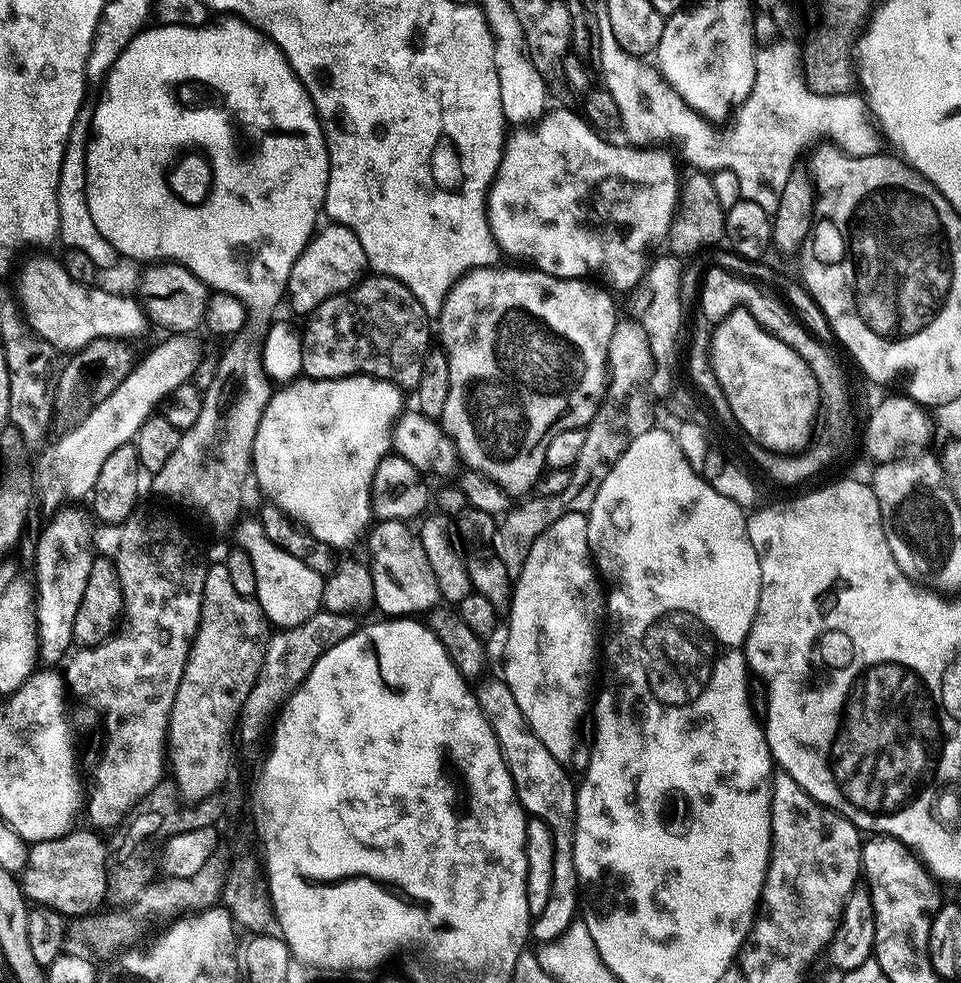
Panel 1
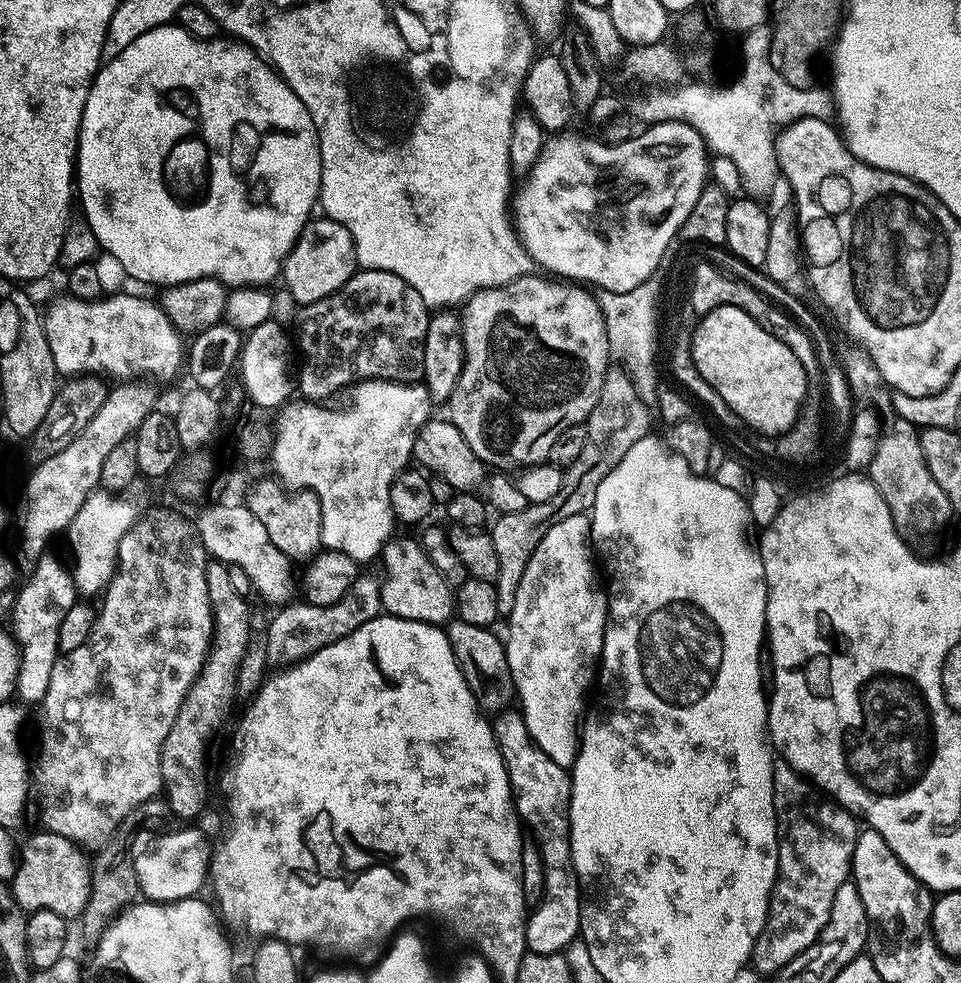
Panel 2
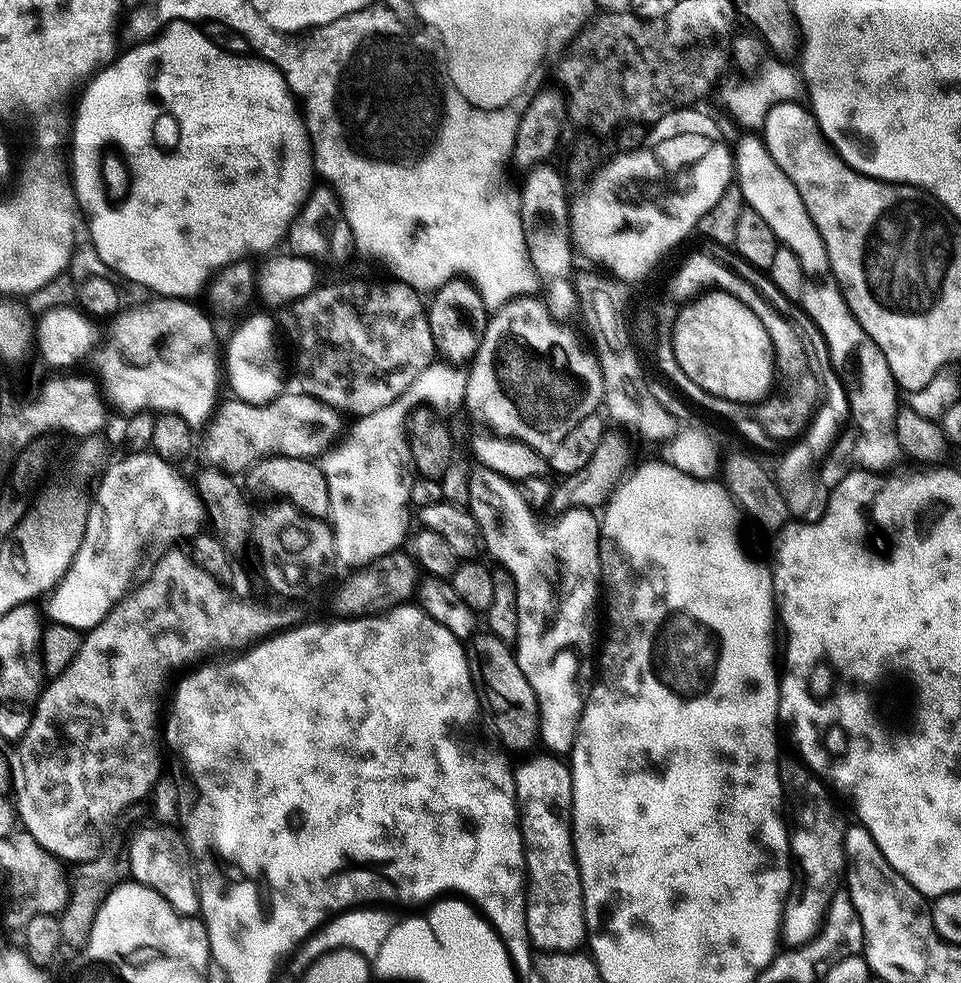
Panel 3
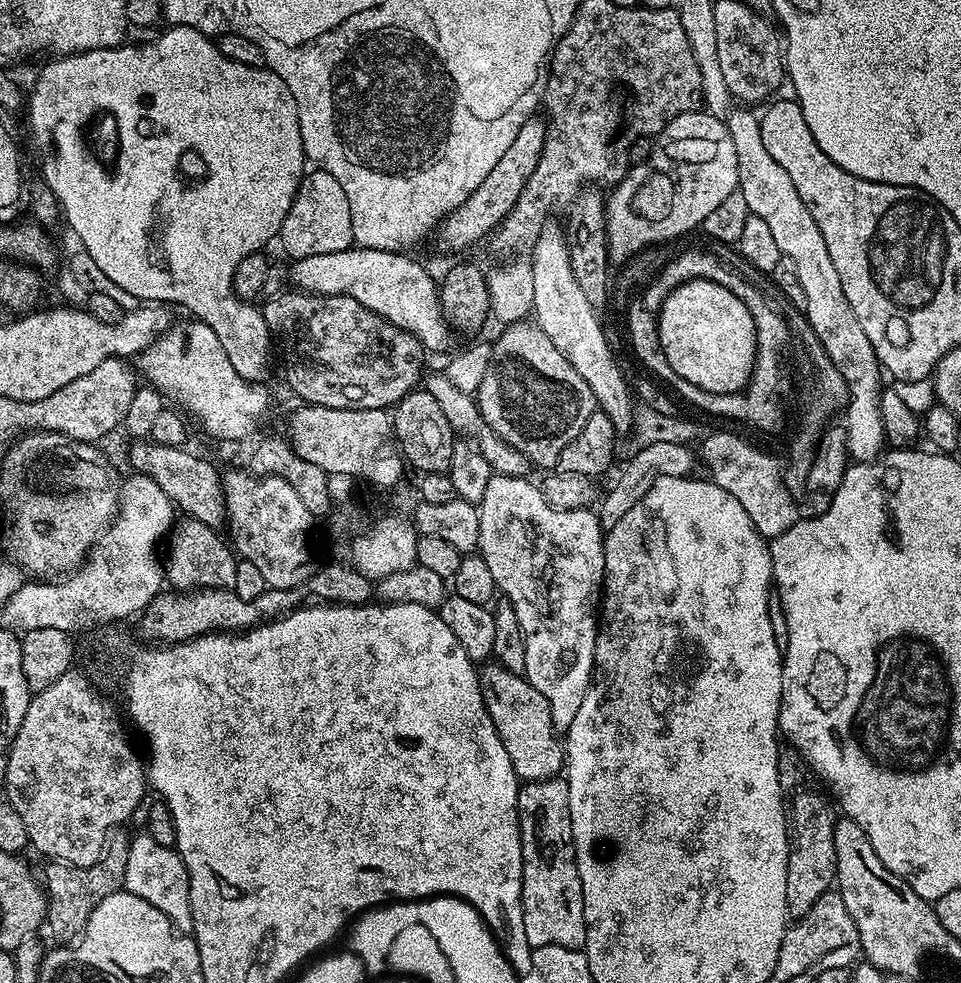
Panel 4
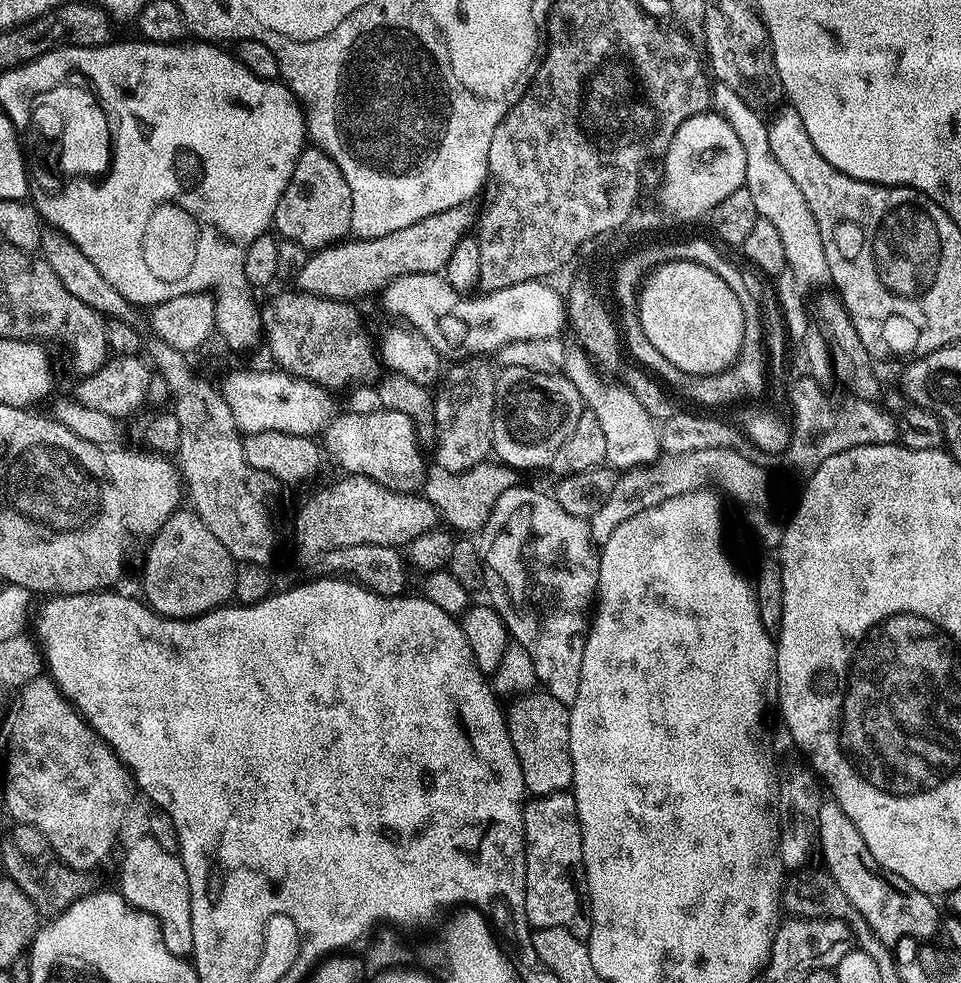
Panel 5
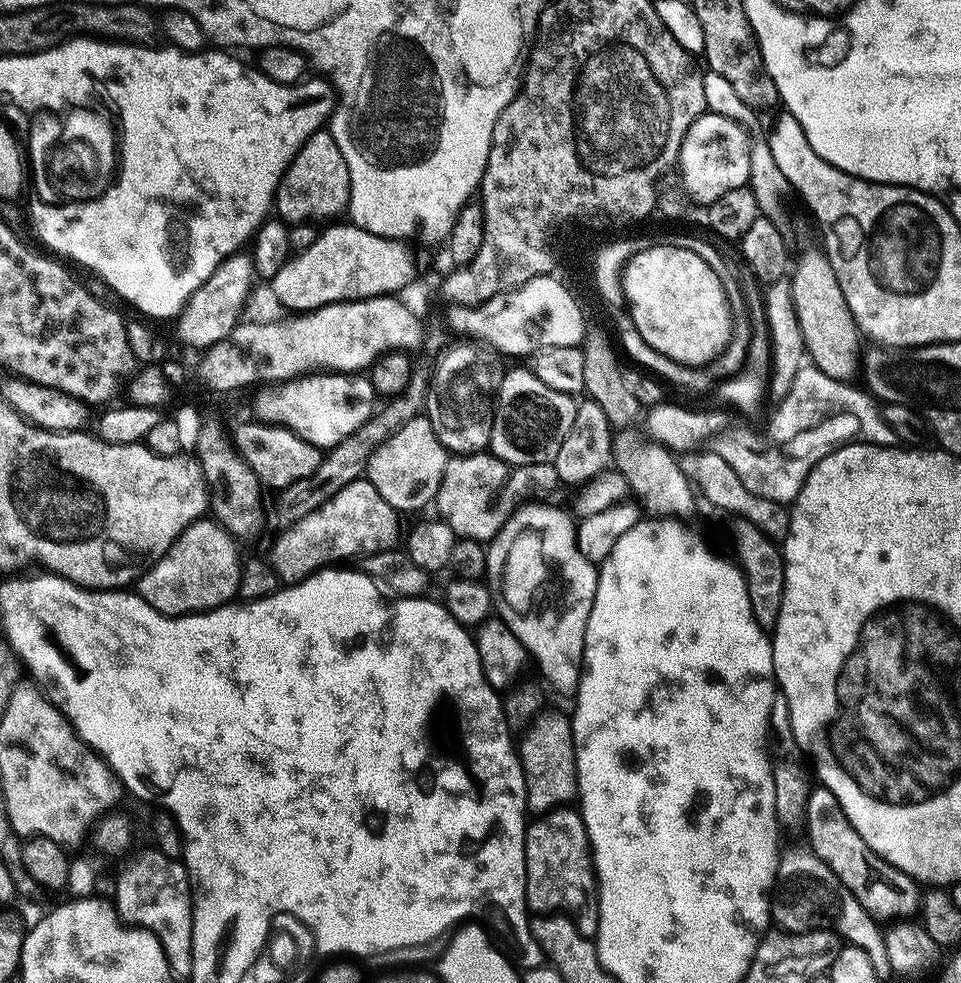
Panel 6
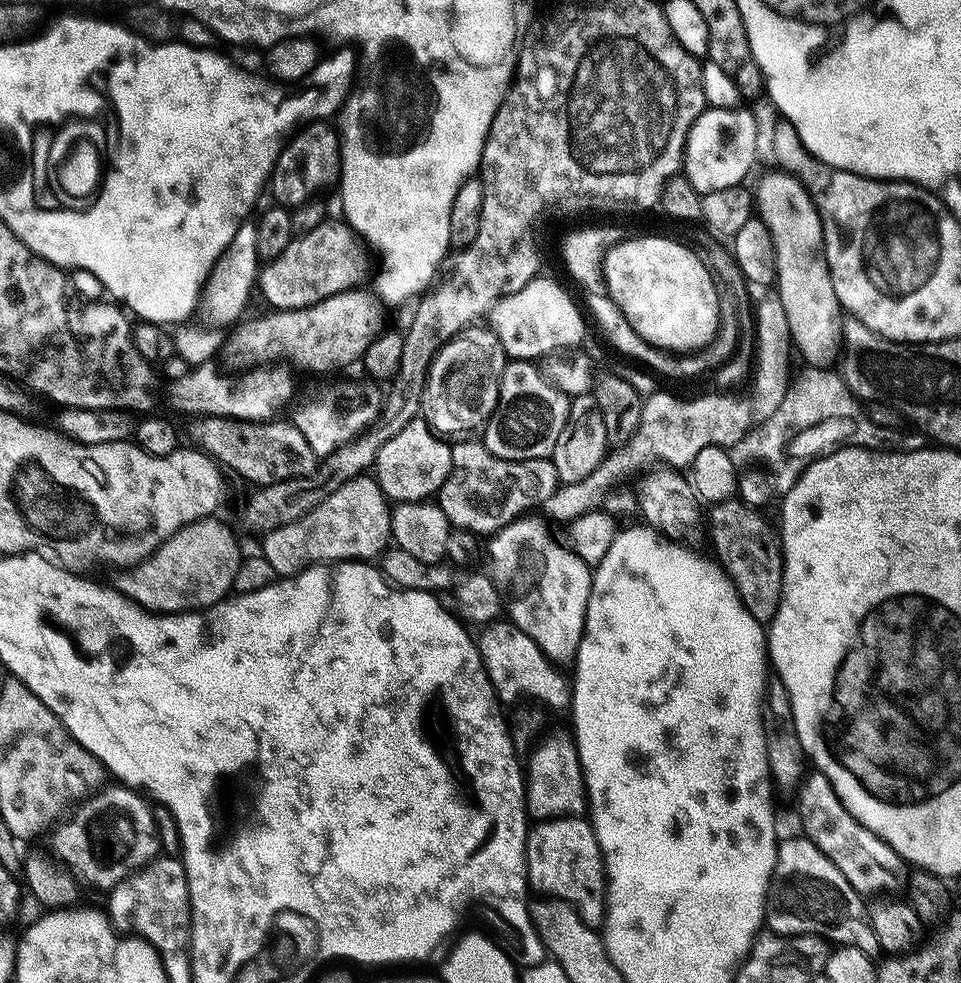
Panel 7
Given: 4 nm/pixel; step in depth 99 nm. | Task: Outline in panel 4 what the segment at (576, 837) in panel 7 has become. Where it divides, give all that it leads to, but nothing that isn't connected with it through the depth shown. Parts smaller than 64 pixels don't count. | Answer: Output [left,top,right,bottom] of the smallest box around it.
[518,778,586,949]

